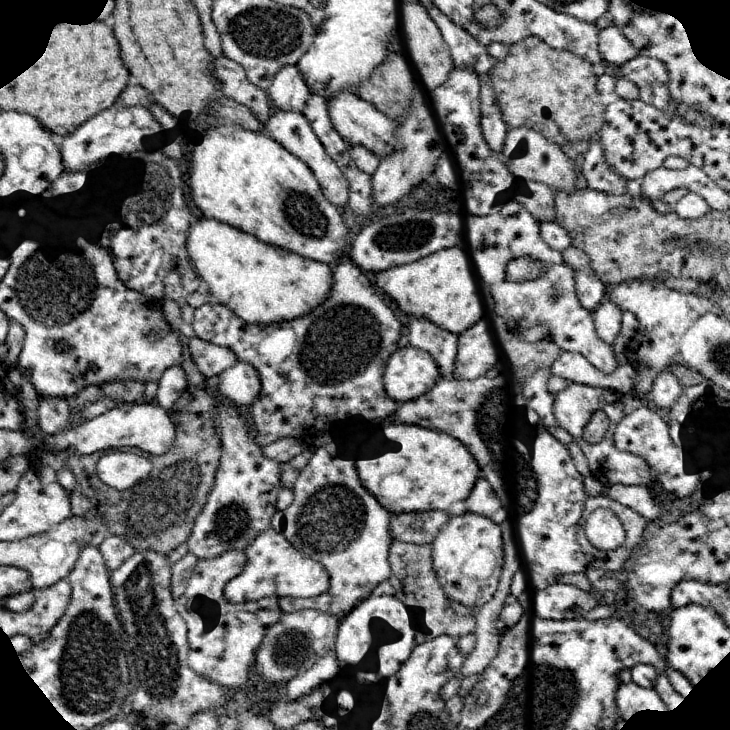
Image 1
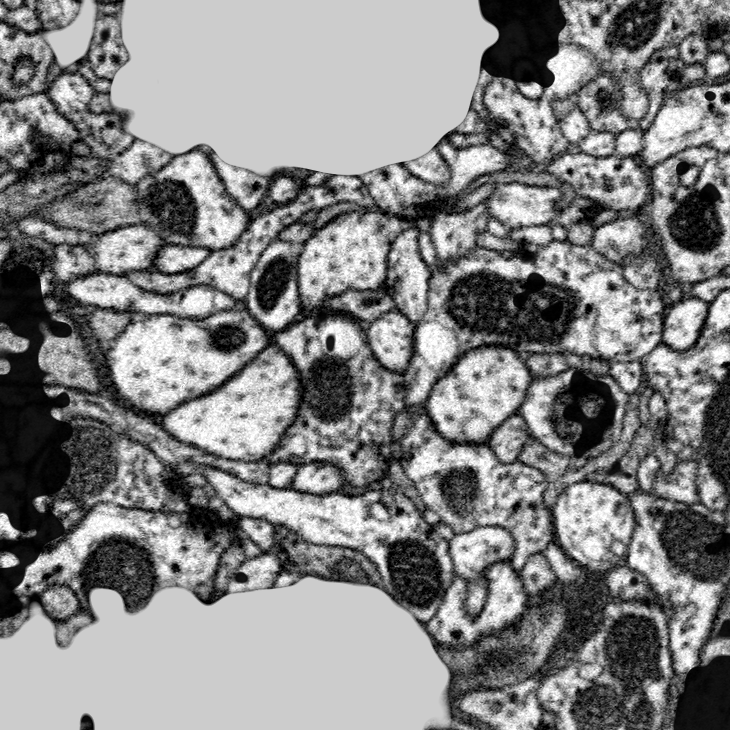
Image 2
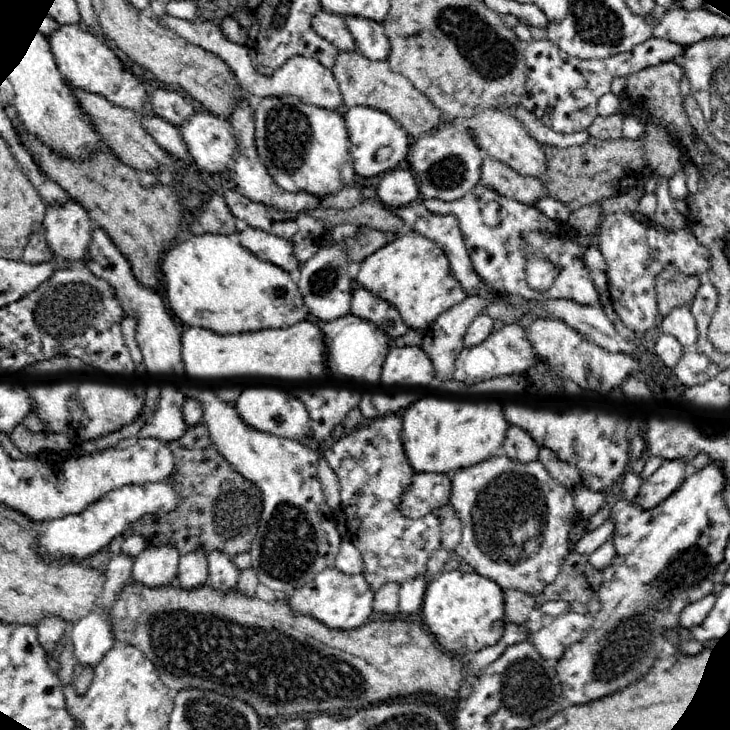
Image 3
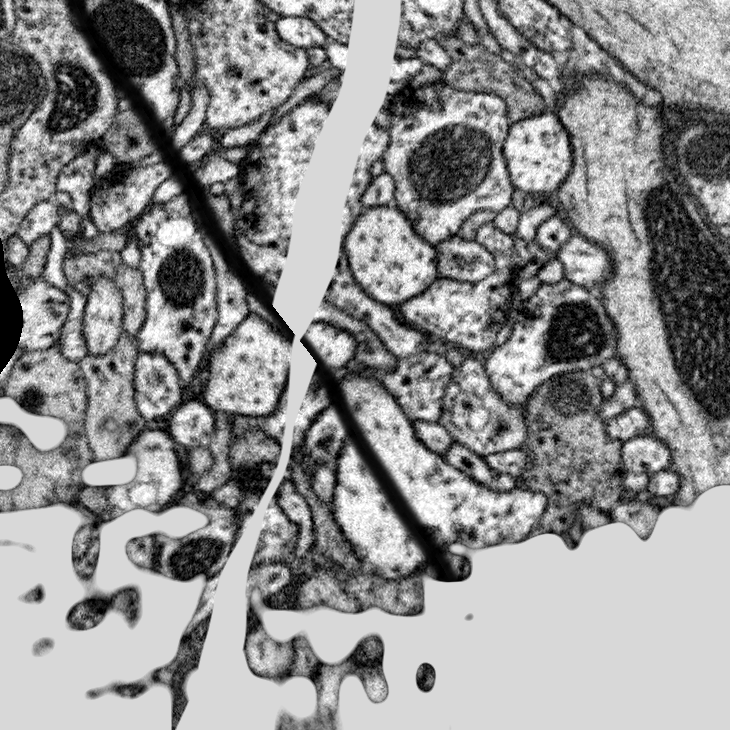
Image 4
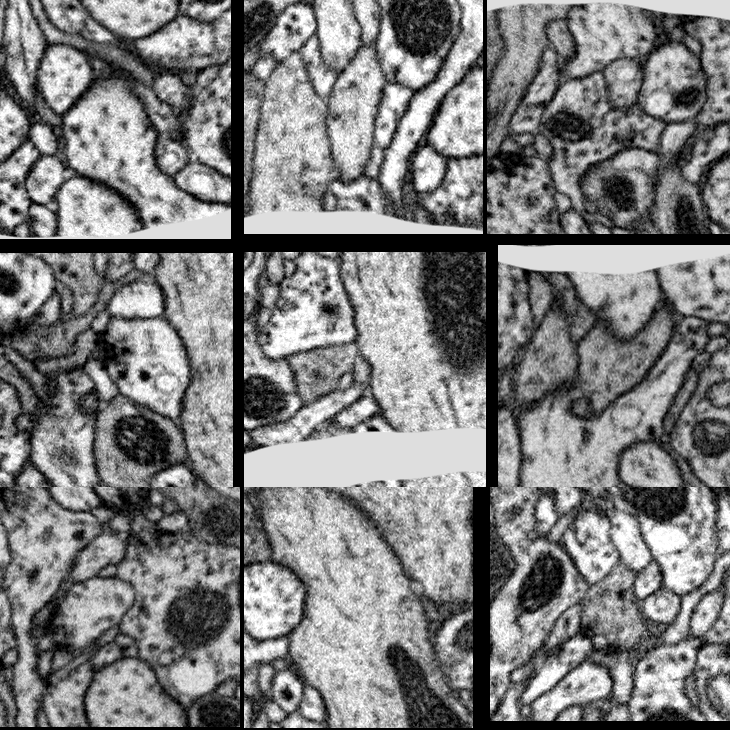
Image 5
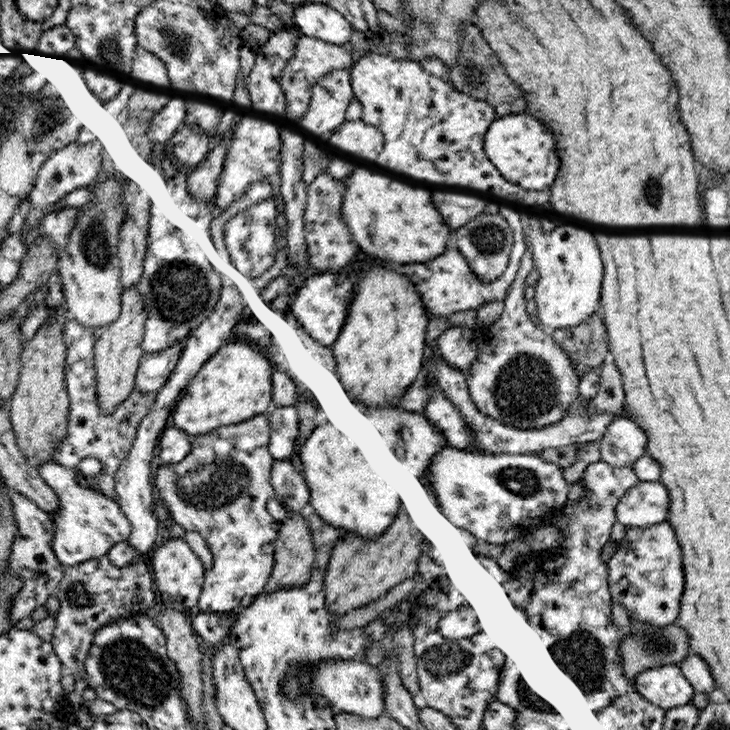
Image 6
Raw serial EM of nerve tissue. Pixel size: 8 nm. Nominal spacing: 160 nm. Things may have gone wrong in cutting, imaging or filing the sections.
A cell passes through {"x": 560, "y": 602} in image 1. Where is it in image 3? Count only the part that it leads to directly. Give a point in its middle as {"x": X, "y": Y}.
{"x": 658, "y": 486}

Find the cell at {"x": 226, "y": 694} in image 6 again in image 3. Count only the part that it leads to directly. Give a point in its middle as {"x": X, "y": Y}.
{"x": 212, "y": 144}

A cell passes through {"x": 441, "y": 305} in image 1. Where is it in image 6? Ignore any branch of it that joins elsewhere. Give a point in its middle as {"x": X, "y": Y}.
{"x": 236, "y": 385}

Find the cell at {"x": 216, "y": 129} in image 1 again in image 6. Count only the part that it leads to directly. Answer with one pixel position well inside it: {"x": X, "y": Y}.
{"x": 360, "y": 471}

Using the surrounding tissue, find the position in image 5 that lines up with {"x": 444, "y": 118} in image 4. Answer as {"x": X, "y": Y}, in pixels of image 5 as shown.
{"x": 182, "y": 571}

